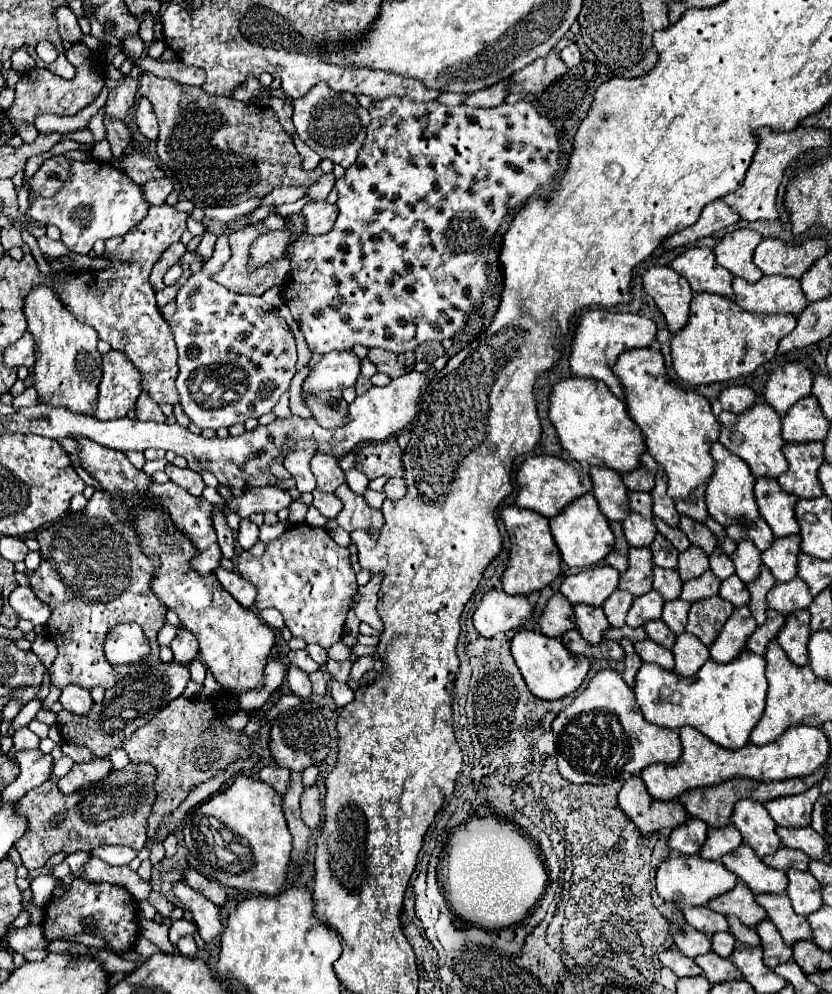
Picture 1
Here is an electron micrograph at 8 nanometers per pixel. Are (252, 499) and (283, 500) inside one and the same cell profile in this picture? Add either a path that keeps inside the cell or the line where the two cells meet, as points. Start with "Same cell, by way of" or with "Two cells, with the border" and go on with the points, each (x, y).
Same cell, by way of (281, 497)

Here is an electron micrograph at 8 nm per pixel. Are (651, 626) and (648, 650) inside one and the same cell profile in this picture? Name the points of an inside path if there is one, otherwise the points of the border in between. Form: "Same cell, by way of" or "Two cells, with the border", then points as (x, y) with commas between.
Two cells, with the border (647, 638), (650, 638), (652, 639), (652, 641), (655, 641), (656, 643), (662, 645), (662, 647), (671, 650)

